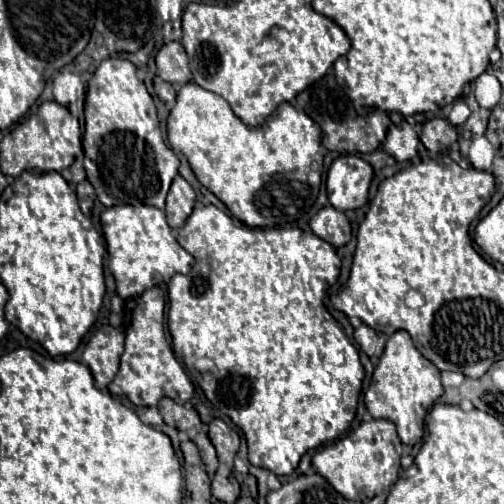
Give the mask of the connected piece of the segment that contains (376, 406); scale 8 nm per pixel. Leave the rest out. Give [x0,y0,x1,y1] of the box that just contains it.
[364,332,444,446]

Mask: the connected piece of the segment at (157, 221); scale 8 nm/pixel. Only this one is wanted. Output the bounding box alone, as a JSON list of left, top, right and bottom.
[102,206,194,300]

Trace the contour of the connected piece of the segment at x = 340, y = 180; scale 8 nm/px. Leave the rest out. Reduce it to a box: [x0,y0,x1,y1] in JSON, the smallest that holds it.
[326,156,372,212]

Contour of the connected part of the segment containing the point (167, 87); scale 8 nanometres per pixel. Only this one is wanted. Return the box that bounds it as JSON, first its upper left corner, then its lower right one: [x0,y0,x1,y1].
[154,78,176,102]

